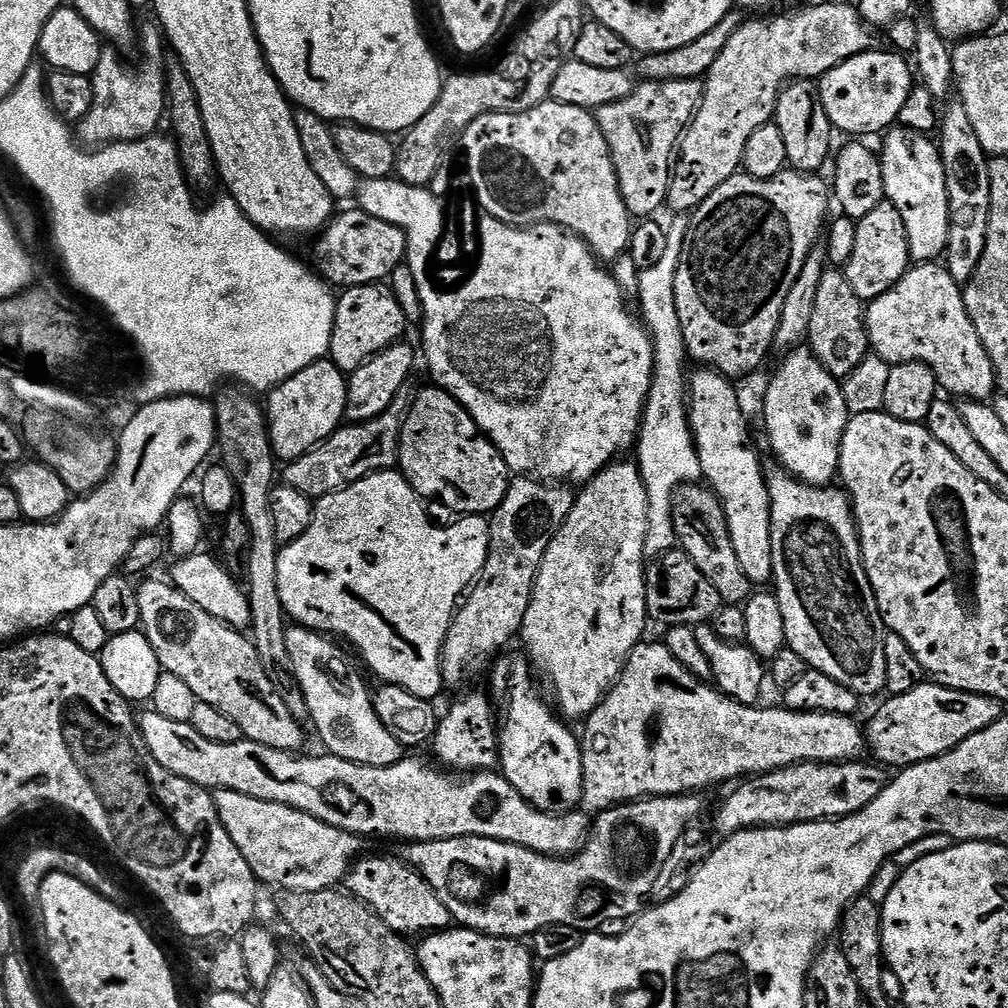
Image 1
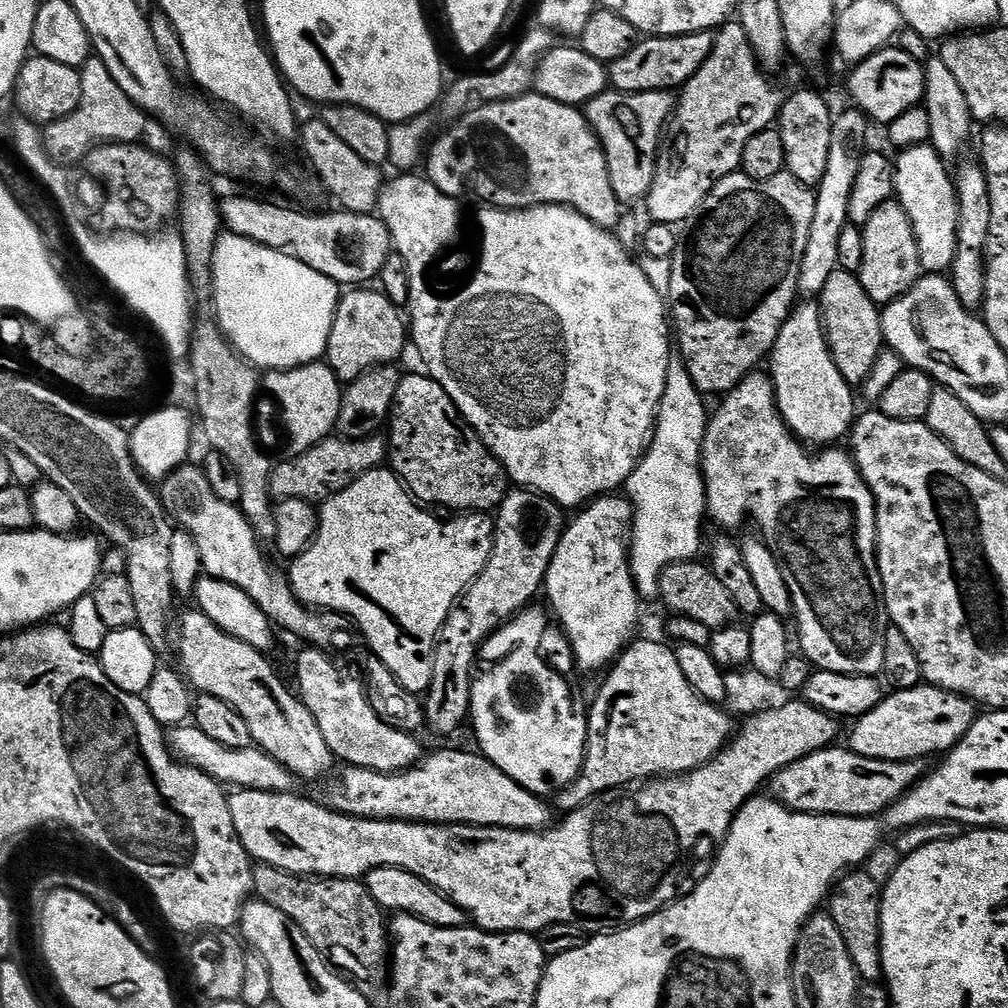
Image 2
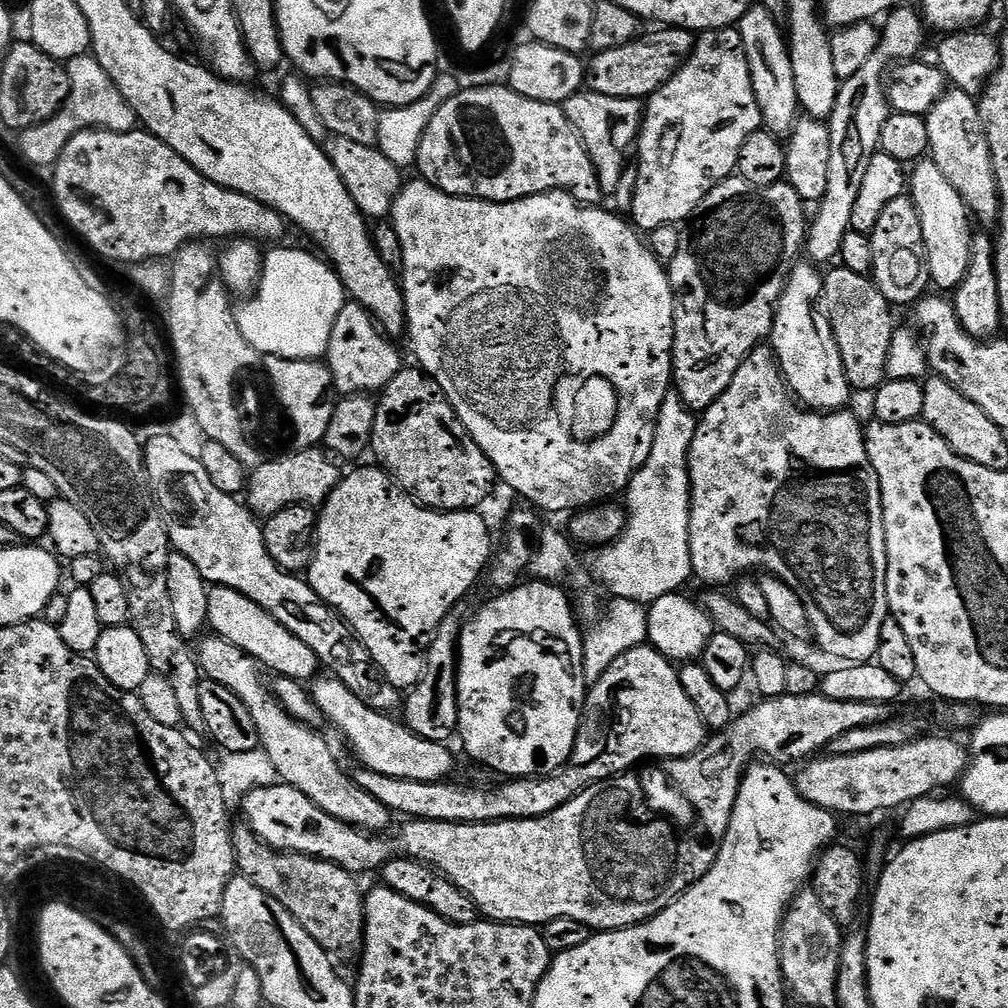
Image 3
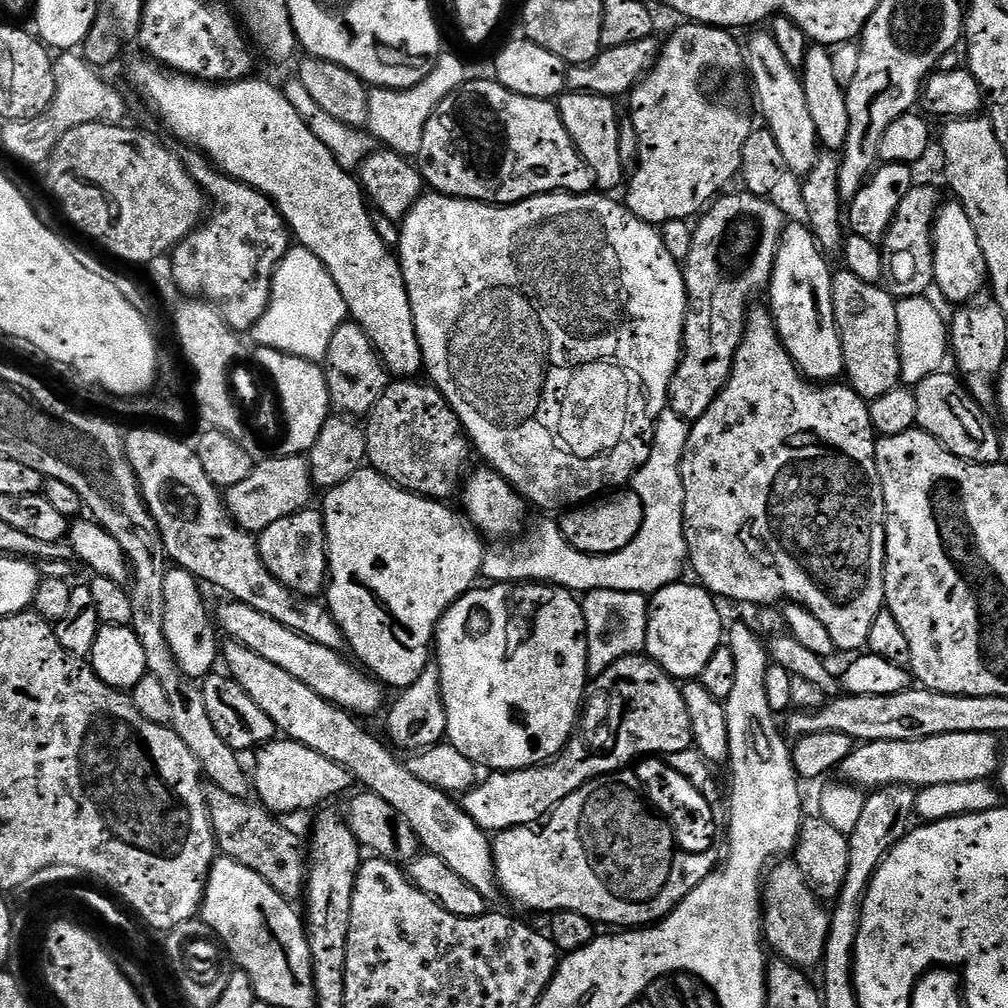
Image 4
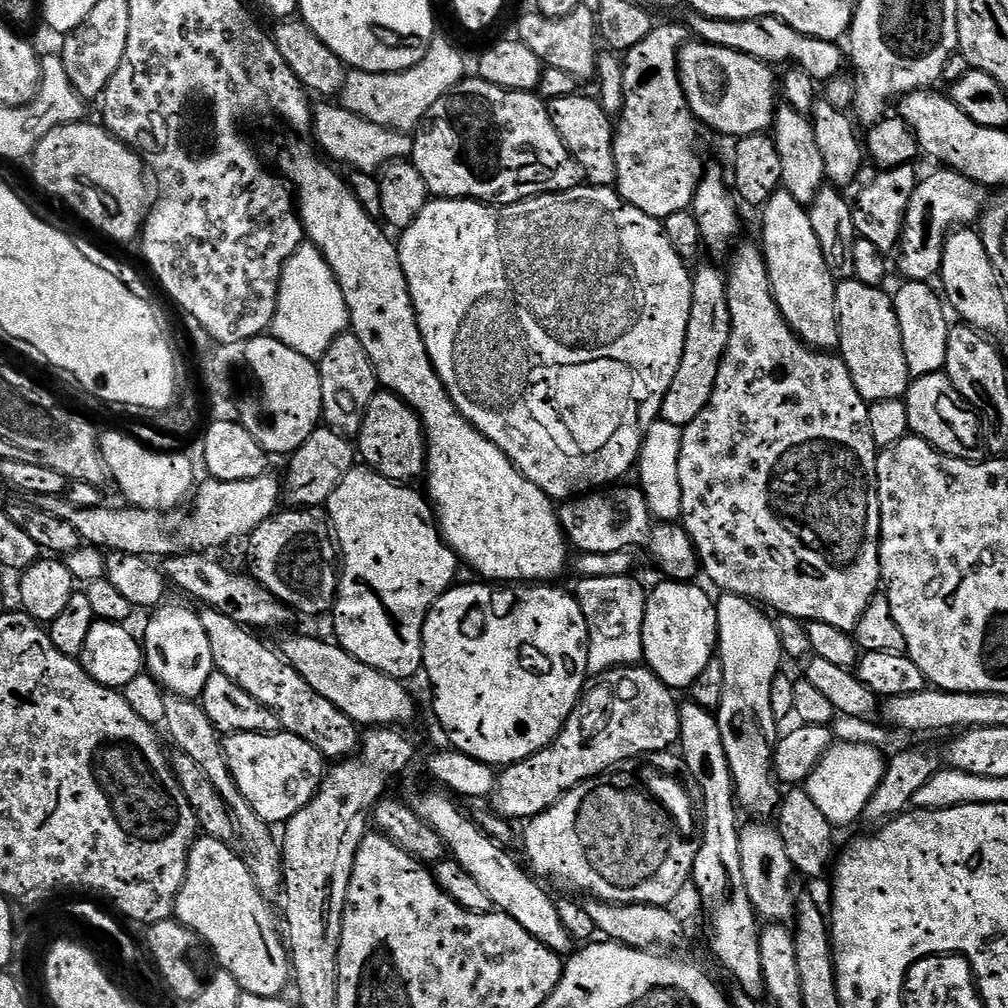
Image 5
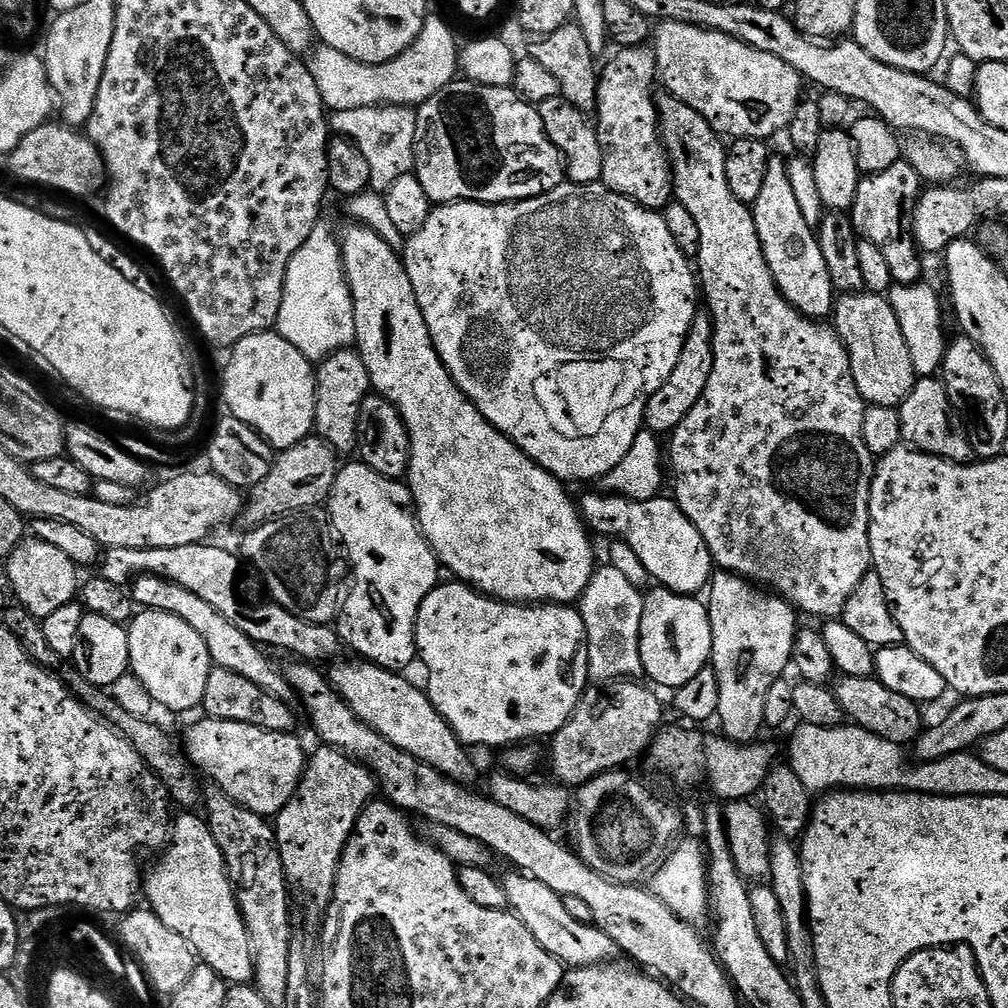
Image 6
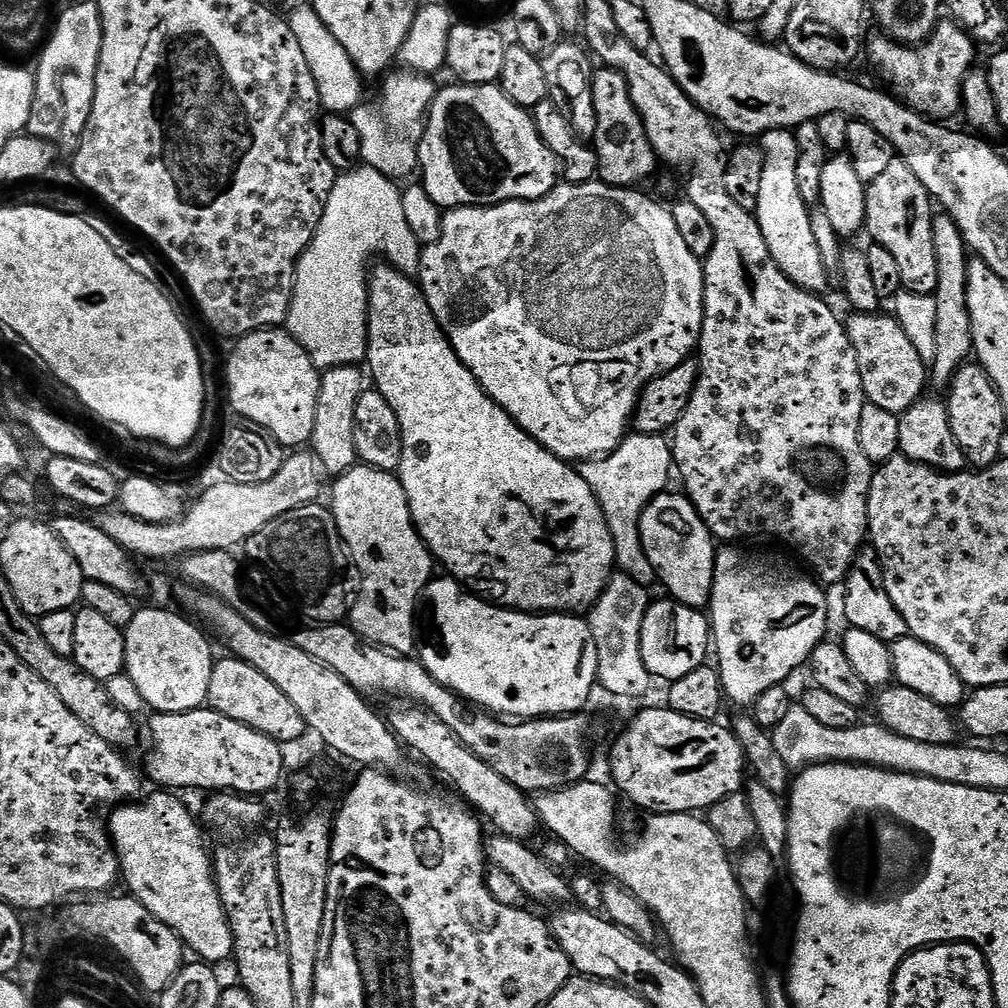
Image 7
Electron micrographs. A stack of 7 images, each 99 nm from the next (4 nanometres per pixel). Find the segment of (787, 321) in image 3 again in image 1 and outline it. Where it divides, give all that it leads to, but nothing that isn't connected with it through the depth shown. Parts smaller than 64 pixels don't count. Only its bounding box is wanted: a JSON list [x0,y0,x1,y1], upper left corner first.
[764,346,850,485]

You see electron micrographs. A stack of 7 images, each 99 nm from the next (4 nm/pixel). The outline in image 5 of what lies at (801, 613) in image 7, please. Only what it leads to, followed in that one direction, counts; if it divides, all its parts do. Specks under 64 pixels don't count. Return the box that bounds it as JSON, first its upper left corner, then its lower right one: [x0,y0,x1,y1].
[715,592,786,818]

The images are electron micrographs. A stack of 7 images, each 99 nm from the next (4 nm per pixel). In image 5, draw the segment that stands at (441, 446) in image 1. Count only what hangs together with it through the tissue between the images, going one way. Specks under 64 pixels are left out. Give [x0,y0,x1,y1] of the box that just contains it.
[358,390,426,485]

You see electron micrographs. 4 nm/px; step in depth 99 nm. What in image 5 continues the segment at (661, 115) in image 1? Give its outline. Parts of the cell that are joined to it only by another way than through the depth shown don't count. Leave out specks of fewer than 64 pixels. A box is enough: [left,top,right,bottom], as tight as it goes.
[547,95,616,188]

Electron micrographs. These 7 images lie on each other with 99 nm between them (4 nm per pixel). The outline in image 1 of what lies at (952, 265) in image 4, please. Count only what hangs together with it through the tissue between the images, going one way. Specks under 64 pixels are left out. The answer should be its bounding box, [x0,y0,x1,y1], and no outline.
[879,126,950,264]

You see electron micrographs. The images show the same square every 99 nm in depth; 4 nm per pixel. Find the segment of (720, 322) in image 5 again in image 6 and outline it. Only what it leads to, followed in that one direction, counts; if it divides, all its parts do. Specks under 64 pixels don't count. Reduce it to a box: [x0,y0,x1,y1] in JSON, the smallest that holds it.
[644,310,714,434]

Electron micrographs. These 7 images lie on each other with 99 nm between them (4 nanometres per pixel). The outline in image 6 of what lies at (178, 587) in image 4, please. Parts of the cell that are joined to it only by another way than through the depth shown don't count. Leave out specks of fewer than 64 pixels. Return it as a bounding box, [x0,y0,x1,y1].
[127,610,214,713]

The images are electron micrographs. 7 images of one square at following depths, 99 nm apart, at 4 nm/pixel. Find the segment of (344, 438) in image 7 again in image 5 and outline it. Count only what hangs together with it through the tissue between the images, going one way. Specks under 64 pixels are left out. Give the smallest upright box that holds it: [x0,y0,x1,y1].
[318,332,378,437]

